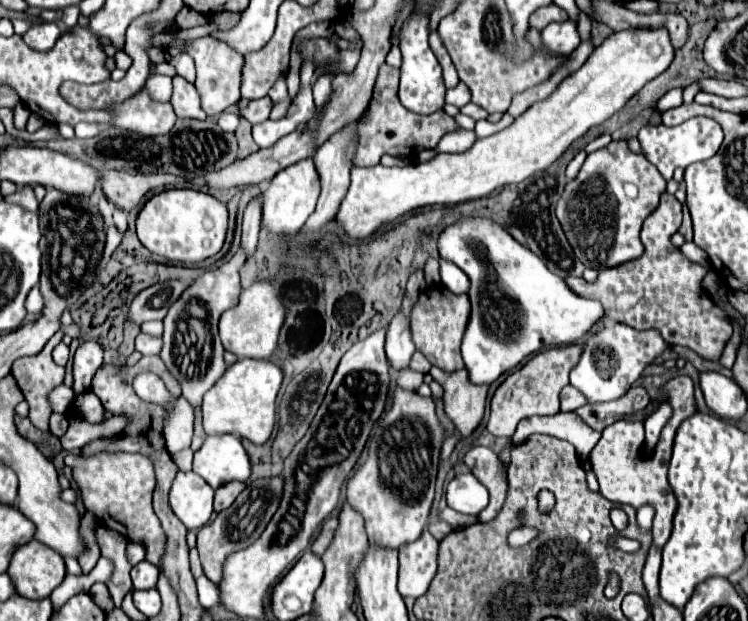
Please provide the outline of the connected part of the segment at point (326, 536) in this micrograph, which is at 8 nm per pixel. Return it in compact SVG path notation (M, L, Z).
M328 518L324 524L322 524L322 530L320 534L316 536L316 540L312 542L310 550L316 554L316 556L322 556L322 552L328 548L328 544L332 542L332 536L334 536L334 530L338 526L338 520L336 518Z

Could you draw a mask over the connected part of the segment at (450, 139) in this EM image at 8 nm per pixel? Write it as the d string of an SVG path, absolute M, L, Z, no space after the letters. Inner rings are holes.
M458 128L458 130L446 132L446 134L442 136L440 144L436 146L436 150L438 150L438 152L464 152L464 150L468 150L474 142L476 142L474 130Z

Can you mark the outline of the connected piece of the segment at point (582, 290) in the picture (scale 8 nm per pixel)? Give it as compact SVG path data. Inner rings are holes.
M664 192L660 196L660 206L644 222L642 242L646 250L638 260L630 260L616 268L604 268L594 284L576 276L566 278L566 284L584 298L600 300L612 320L630 324L636 330L658 328L670 346L686 346L706 360L706 342L728 342L732 324L726 322L726 312L718 308L702 288L708 266L690 262L682 250L672 244L670 236L680 228L680 222L682 204L672 194Z

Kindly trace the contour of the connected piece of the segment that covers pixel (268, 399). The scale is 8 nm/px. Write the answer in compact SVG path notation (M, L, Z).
M238 360L202 398L202 426L206 434L236 434L254 444L264 444L276 424L276 394L282 370L268 360Z

